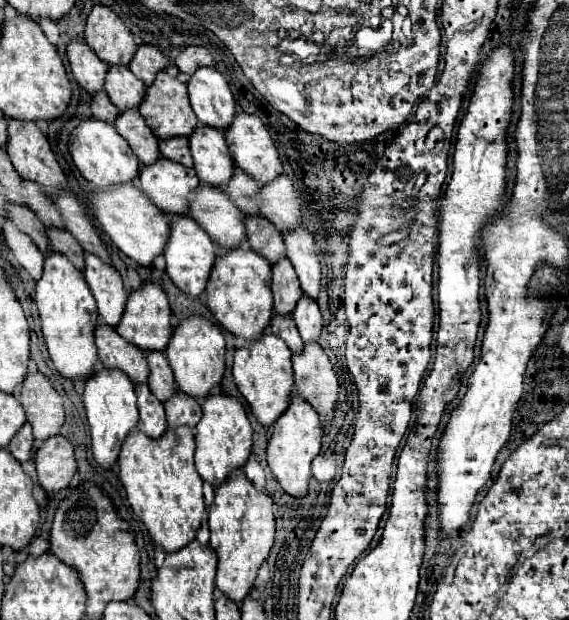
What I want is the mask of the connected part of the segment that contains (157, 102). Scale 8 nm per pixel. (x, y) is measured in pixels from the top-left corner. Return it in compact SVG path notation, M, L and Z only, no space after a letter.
M166 71L158 73L154 83L146 89L144 101L138 105L138 111L158 139L168 139L168 137L178 137L178 135L188 137L198 125L198 119L194 117L194 111L190 109L186 83L178 81L176 77L170 77Z

